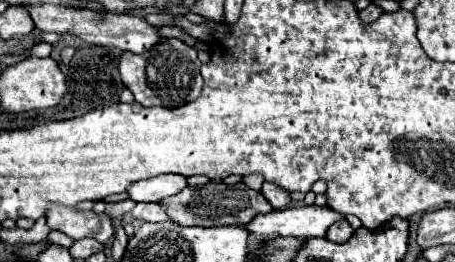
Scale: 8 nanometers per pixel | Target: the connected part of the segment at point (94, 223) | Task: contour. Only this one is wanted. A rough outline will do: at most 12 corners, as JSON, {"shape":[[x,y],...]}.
{"shape":[[50,205],[48,227],[72,239],[106,245],[114,227],[106,213]]}

